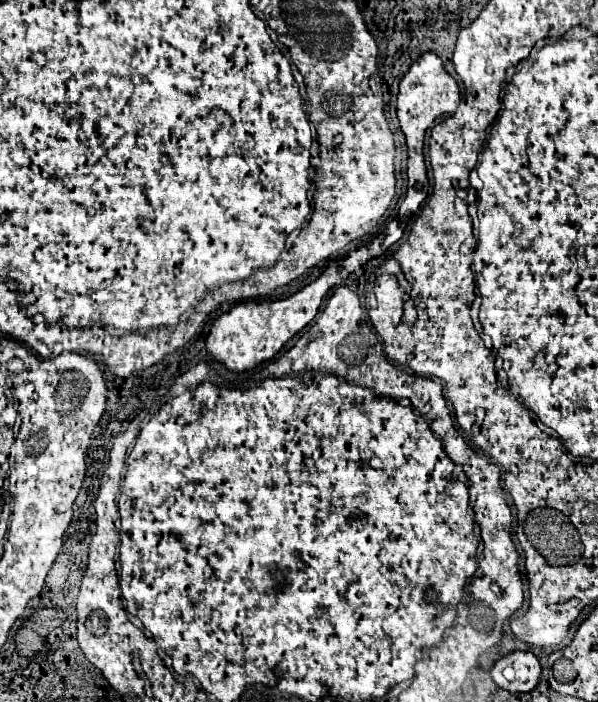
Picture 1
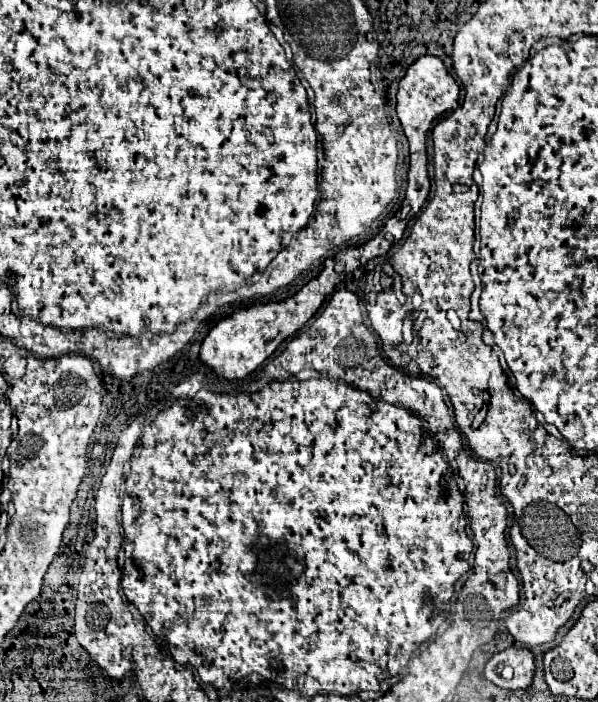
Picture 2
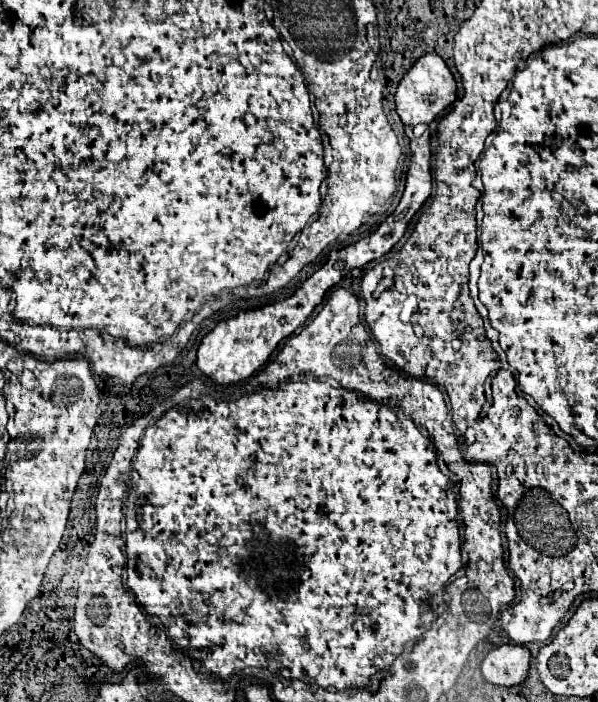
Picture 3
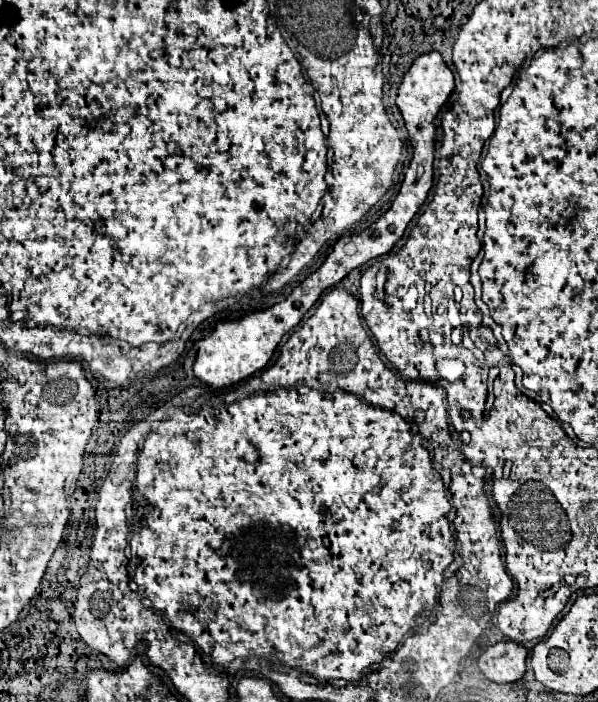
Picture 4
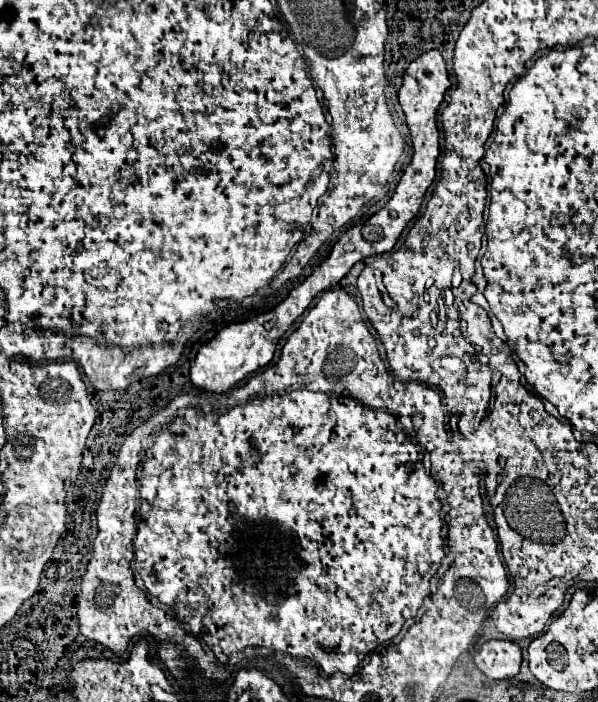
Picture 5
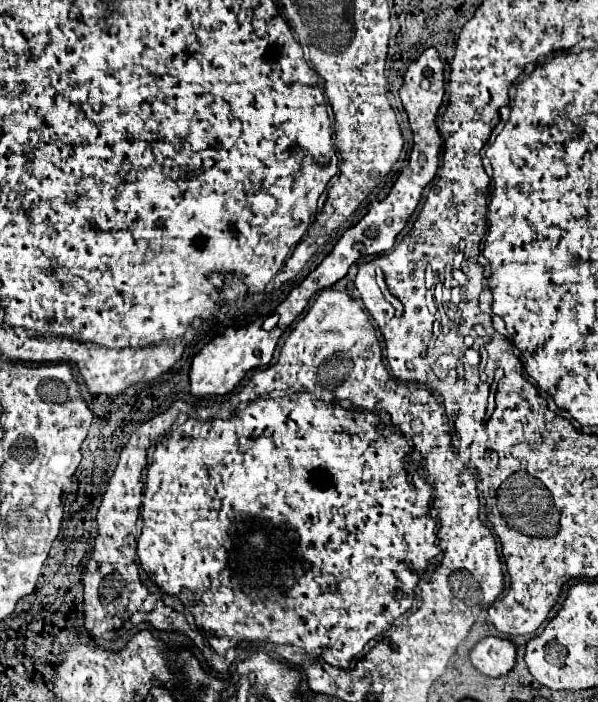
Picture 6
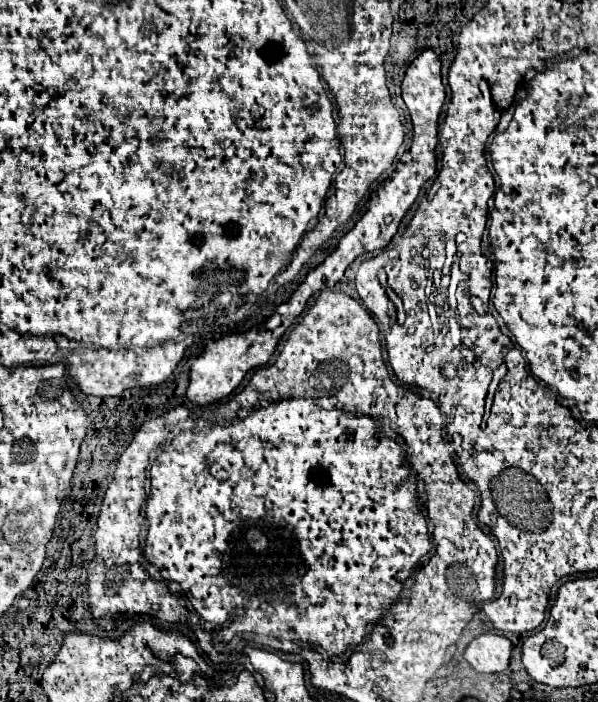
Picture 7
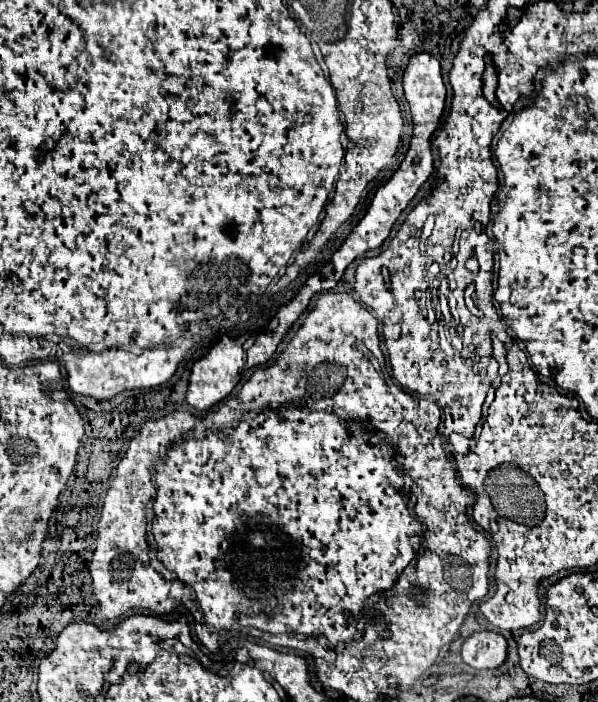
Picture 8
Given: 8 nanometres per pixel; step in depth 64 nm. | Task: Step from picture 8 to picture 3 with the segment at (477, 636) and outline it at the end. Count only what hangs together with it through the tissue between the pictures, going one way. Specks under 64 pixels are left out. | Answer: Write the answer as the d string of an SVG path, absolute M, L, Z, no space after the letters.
M502 644L492 648L482 660L482 676L498 686L514 686L526 680L530 652L526 646Z

